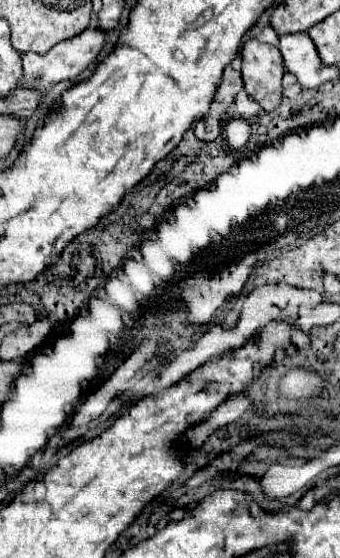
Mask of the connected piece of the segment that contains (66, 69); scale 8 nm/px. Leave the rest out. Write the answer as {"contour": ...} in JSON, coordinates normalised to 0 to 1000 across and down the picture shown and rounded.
{"contour":[[[271,45],[253,56],[241,56],[241,63],[224,63],[218,70],[200,70],[194,77],[171,77],[135,99],[100,99],[100,95],[65,99],[71,138],[65,138],[59,156],[135,163],[135,159],[147,159],[153,152],[165,152],[176,145],[218,142],[229,131],[241,131],[265,113],[276,113],[288,106],[288,95],[306,88],[306,81],[312,81],[312,56]]]}

